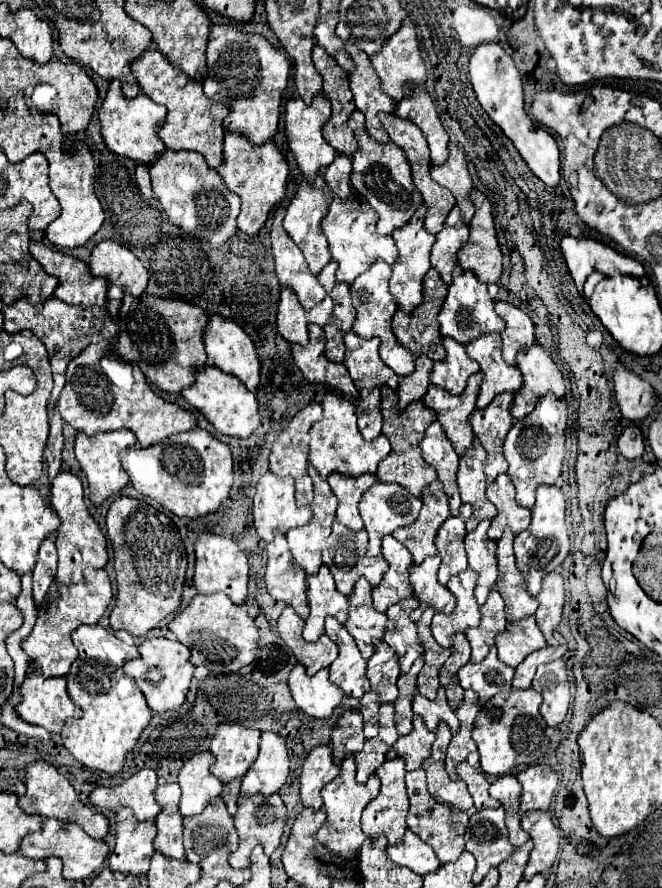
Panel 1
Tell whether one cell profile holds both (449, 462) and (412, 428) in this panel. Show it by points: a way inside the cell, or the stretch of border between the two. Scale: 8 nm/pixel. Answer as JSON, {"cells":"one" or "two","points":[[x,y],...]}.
{"cells":"two","points":[[437,420],[427,427],[423,439],[420,440],[419,447],[423,459],[435,468],[438,480]]}

